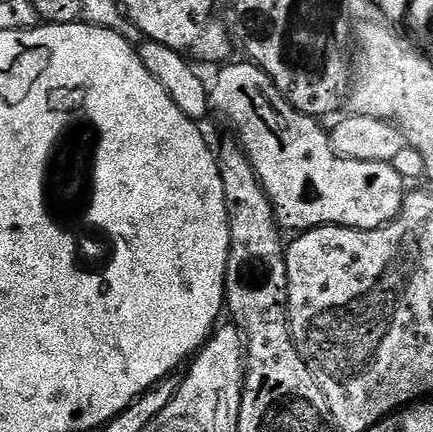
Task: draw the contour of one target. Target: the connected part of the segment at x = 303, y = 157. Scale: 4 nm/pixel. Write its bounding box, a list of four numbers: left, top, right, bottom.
[211,60,407,232]

